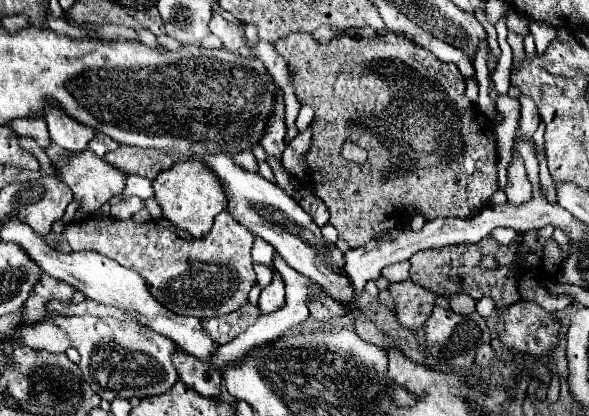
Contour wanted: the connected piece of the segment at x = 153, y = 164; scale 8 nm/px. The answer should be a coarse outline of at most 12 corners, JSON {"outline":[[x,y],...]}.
{"outline":[[121,146],[103,160],[123,174],[155,180],[173,166],[161,150]]}

